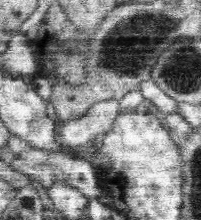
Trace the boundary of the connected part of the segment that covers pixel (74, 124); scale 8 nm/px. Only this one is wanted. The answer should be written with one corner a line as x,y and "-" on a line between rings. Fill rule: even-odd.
118,99
99,102
84,118
58,123
57,137
62,145
71,146
77,152
85,152
86,143
96,144
108,129
112,129
120,113

